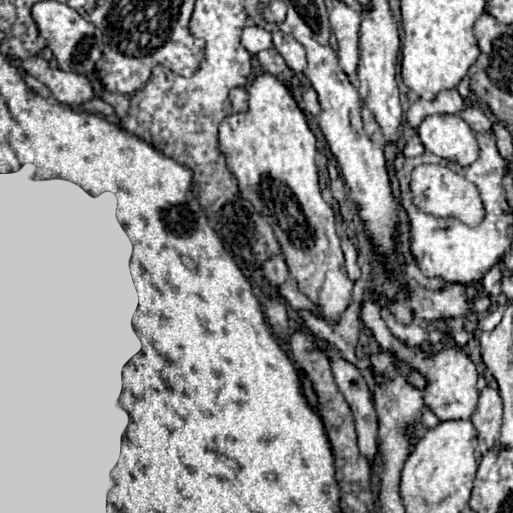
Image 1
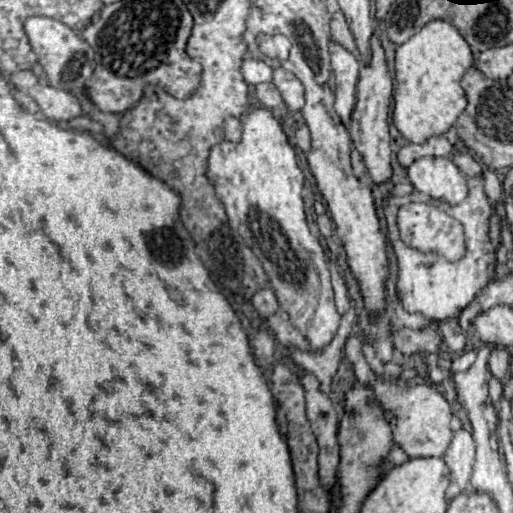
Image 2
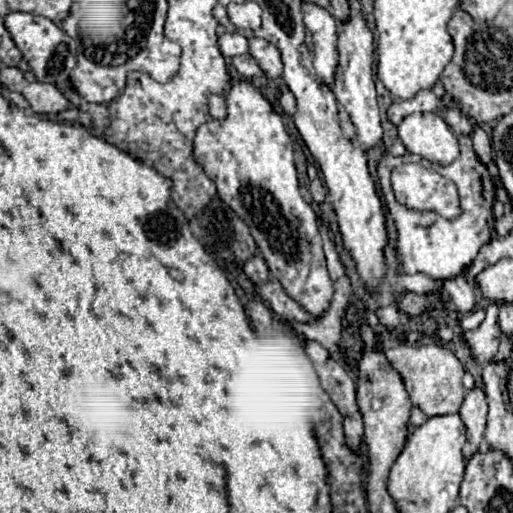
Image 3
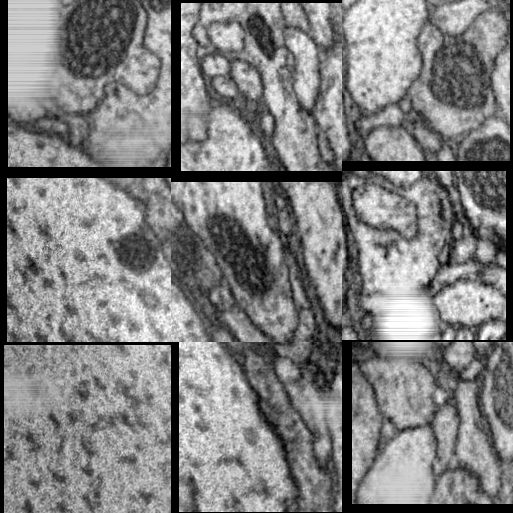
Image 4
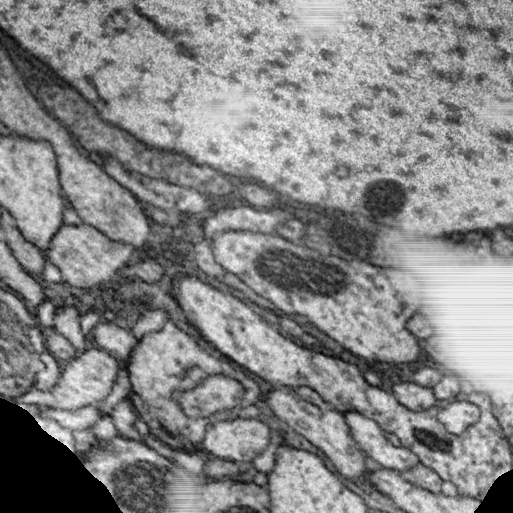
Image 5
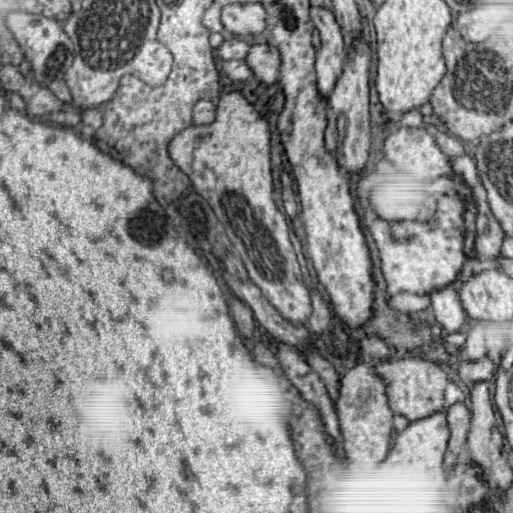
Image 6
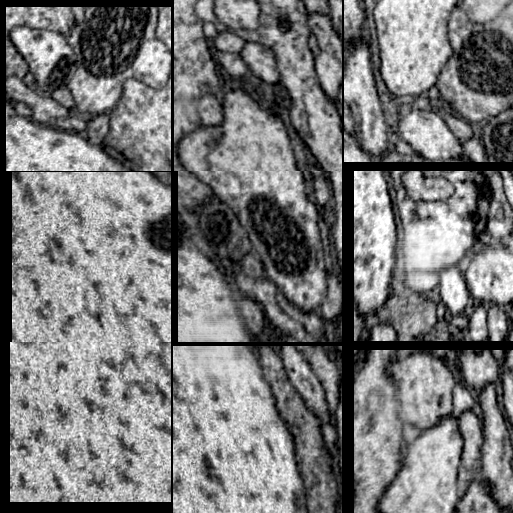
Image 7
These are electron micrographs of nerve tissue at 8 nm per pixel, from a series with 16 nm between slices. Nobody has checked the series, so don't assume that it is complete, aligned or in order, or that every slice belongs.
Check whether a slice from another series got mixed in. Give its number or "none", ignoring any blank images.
none

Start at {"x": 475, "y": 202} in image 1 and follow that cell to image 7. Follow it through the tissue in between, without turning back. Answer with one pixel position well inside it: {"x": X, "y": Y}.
{"x": 421, "y": 188}

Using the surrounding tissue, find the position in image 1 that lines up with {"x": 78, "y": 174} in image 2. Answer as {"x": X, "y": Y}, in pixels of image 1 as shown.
{"x": 94, "y": 156}

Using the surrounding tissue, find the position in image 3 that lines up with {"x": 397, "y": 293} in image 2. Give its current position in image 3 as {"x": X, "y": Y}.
{"x": 395, "y": 257}

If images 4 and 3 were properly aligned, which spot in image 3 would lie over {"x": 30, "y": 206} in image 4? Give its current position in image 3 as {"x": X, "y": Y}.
{"x": 56, "y": 186}

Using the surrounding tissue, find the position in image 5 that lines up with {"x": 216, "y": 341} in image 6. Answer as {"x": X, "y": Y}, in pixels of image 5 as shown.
{"x": 262, "y": 157}

